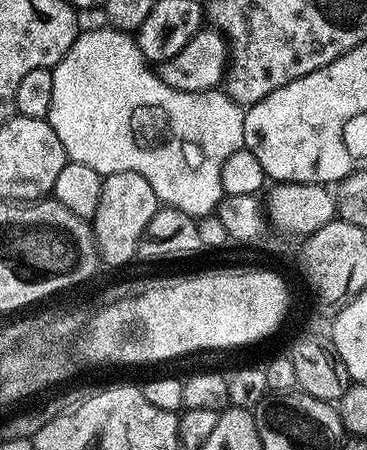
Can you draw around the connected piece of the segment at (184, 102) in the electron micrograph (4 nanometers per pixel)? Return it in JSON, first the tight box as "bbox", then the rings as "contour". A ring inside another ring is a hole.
{"bbox":[46,26,245,218],"contour":[[[110,26],[103,27],[96,28],[93,32],[81,31],[67,54],[52,69],[54,98],[50,98],[50,110],[46,119],[54,130],[54,134],[58,134],[58,142],[62,142],[69,160],[82,162],[82,166],[90,166],[90,170],[98,170],[98,174],[102,178],[119,172],[142,174],[142,178],[146,178],[146,182],[150,182],[150,187],[154,189],[156,199],[161,205],[182,210],[193,218],[211,217],[220,204],[220,199],[225,196],[222,190],[222,162],[226,162],[226,158],[230,158],[230,154],[234,154],[234,150],[244,147],[245,109],[234,103],[223,90],[179,92],[174,90],[174,86],[166,86],[166,82],[162,82],[155,71],[148,70],[148,68],[150,69],[149,61],[145,60],[144,55],[138,50],[135,39],[129,33],[117,32]]]}

